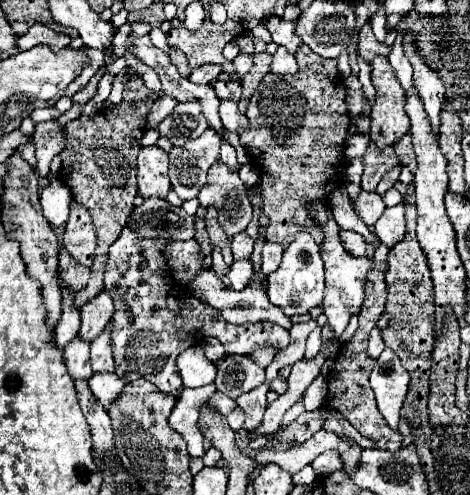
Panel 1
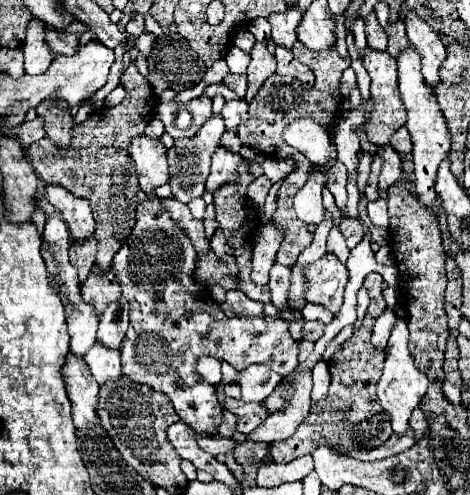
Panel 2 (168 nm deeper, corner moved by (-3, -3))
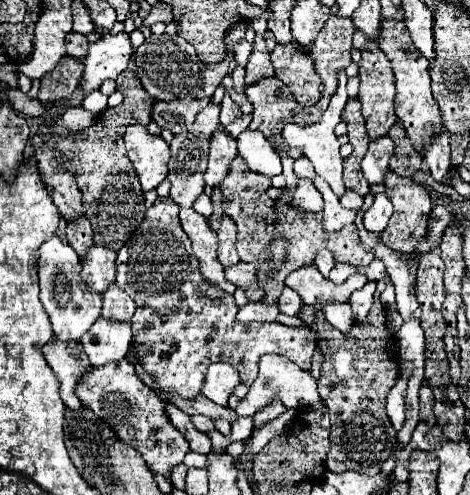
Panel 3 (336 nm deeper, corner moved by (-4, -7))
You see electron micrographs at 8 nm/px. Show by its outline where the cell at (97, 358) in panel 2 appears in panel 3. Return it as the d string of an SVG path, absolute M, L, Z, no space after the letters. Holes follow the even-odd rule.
M100 317L80 339L80 343L92 367L102 367L110 361L124 359L132 343L130 323L114 323Z

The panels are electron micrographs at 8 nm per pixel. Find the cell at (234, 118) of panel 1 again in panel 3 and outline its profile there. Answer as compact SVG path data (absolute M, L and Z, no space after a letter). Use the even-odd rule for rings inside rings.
M228 93L224 95L224 99L222 99L220 107L222 107L222 111L220 111L220 123L222 123L222 127L226 127L228 123L232 123L234 119L238 119L238 117L242 115L240 107L230 99L230 95L228 95Z

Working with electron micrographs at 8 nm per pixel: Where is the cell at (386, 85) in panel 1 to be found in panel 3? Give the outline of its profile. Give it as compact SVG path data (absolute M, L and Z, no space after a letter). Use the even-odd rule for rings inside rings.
M368 41L366 47L362 49L362 61L360 61L360 93L358 99L362 103L362 115L366 119L366 131L368 139L376 141L384 137L390 127L396 123L396 113L394 113L394 75L392 75L392 65L388 63L388 57L380 51L378 43Z

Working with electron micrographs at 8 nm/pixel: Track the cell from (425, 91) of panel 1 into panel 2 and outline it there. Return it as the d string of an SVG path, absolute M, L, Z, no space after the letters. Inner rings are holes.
M409 11L405 15L405 27L407 37L415 45L415 49L421 53L423 59L423 77L429 89L439 83L439 67L445 59L445 45L441 43L441 37L437 31L433 31L427 21L423 21L415 11Z

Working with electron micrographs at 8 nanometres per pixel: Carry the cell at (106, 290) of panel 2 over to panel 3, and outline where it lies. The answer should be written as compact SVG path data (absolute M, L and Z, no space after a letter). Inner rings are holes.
M100 245L90 247L90 251L82 259L82 267L84 267L82 279L92 291L104 295L104 291L114 283L116 277L114 259L116 259L116 251Z

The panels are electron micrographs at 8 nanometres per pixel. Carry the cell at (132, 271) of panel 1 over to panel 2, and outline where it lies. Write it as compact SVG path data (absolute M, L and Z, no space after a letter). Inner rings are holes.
M147 199L139 203L137 223L131 235L127 237L127 241L123 243L123 247L113 257L117 283L121 285L121 291L131 307L131 313L129 313L131 325L121 343L121 363L123 363L123 373L135 379L135 383L143 383L153 391L165 393L173 409L179 413L181 421L187 423L191 429L199 433L217 433L217 425L221 423L223 409L217 403L215 387L197 375L195 371L197 359L201 355L211 355L227 361L237 371L243 371L253 363L263 363L263 365L271 365L271 369L279 371L281 375L289 375L299 365L299 347L293 341L287 329L287 323L281 321L279 317L269 317L269 315L239 317L239 319L225 317L221 307L213 301L211 293L205 289L205 285L193 279L195 257L197 253L191 245L191 239L169 217L169 213L163 211L161 199Z

